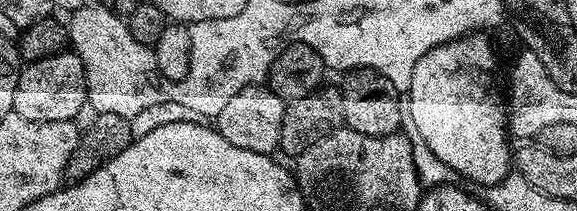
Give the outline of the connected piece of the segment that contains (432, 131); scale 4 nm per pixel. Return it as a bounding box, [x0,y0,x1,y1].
[405,33,513,189]

